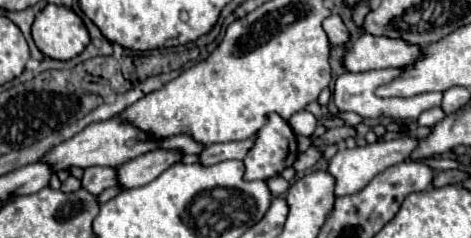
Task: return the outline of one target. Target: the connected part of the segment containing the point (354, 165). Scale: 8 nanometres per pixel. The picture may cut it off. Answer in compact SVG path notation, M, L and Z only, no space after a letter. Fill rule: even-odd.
M406 136L406 138L396 138L396 140L390 140L390 142L374 142L374 144L368 144L364 148L354 148L354 150L342 148L334 158L330 158L330 166L328 166L328 172L336 178L334 194L336 196L356 194L376 174L380 174L382 170L386 170L394 164L404 162L410 156L410 150L414 150L414 146L418 146L418 138L416 136Z

